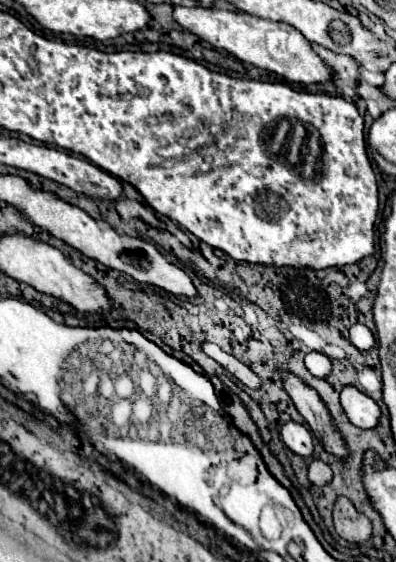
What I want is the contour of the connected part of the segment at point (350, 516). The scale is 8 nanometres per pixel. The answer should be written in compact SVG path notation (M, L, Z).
M338 497L334 503L334 527L336 533L354 543L364 543L372 537L372 523L370 519L360 513L348 497Z

